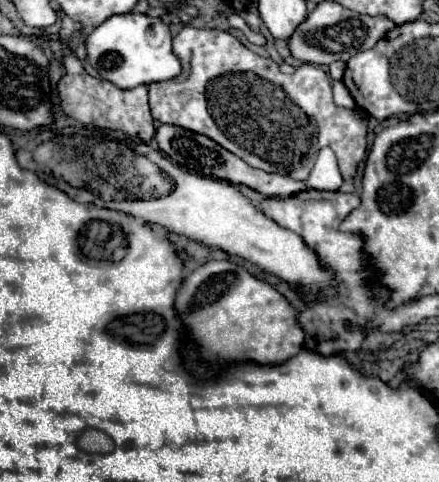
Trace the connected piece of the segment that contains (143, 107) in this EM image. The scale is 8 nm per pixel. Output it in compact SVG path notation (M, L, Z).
M75 54L65 56L63 64L65 64L67 74L61 78L57 90L61 96L61 108L67 116L71 116L83 124L93 124L99 128L123 130L129 136L141 138L143 142L149 142L155 136L155 126L153 126L151 112L149 112L149 102L147 102L147 86L121 90L107 80L93 78L85 72L83 64L79 62L79 58Z

